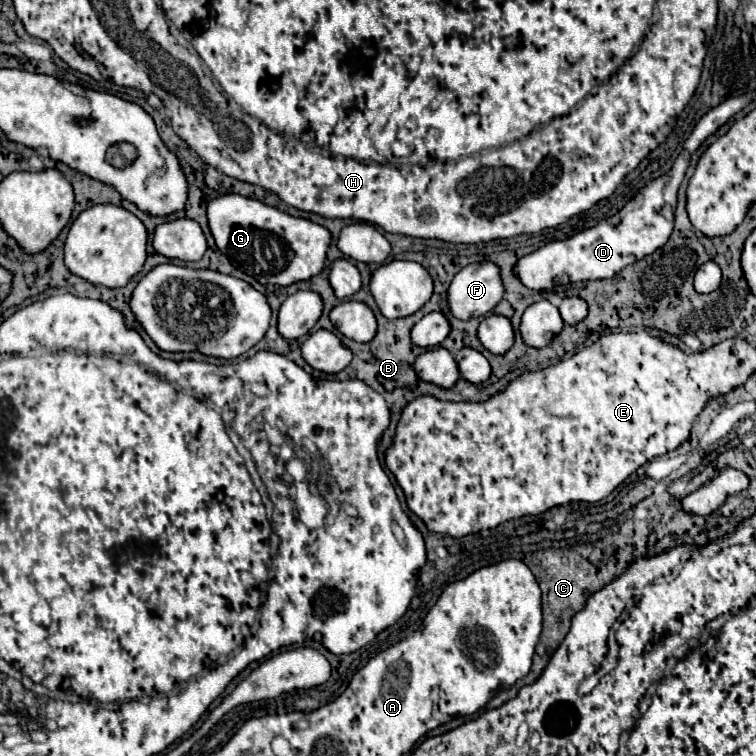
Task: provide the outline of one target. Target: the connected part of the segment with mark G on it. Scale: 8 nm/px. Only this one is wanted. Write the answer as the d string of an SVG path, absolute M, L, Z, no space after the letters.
M226 194L226 196L210 200L206 214L208 214L208 224L216 240L216 246L232 260L232 264L238 270L256 278L264 286L266 284L290 286L300 280L310 280L312 276L318 276L324 270L324 260L332 242L332 234L320 224L314 224L304 218L294 218L286 212L280 212L278 208L266 206L252 198L244 198L240 194Z

